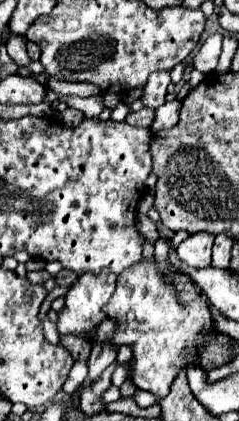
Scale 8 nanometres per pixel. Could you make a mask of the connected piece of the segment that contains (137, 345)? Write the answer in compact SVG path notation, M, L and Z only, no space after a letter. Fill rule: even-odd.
M155 260L137 262L135 266L123 270L117 280L117 292L103 312L117 326L111 346L129 346L133 352L133 384L157 398L165 398L179 370L187 368L185 350L191 350L191 356L197 354L199 364L199 346L195 346L195 334L199 336L215 332L215 324L211 322L211 306L203 290L187 274L177 270L171 280L161 276Z

